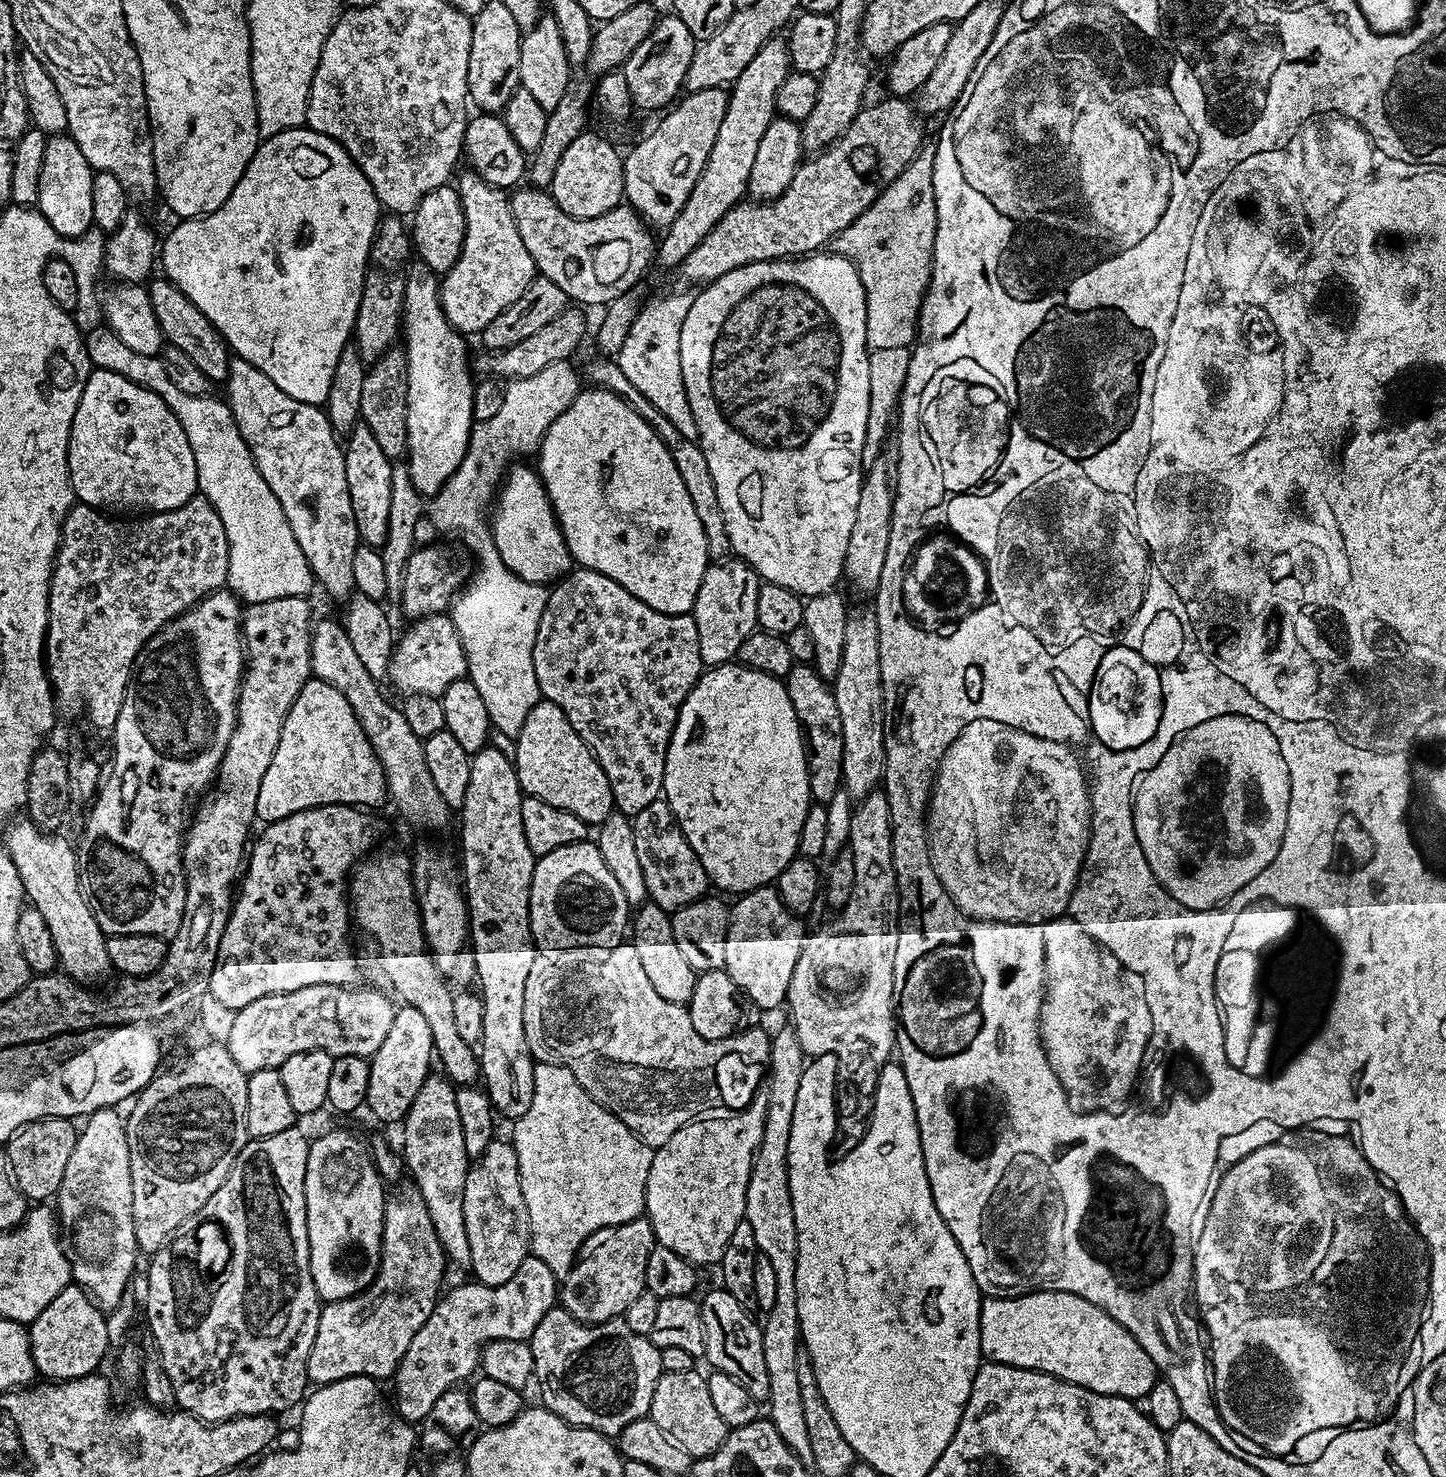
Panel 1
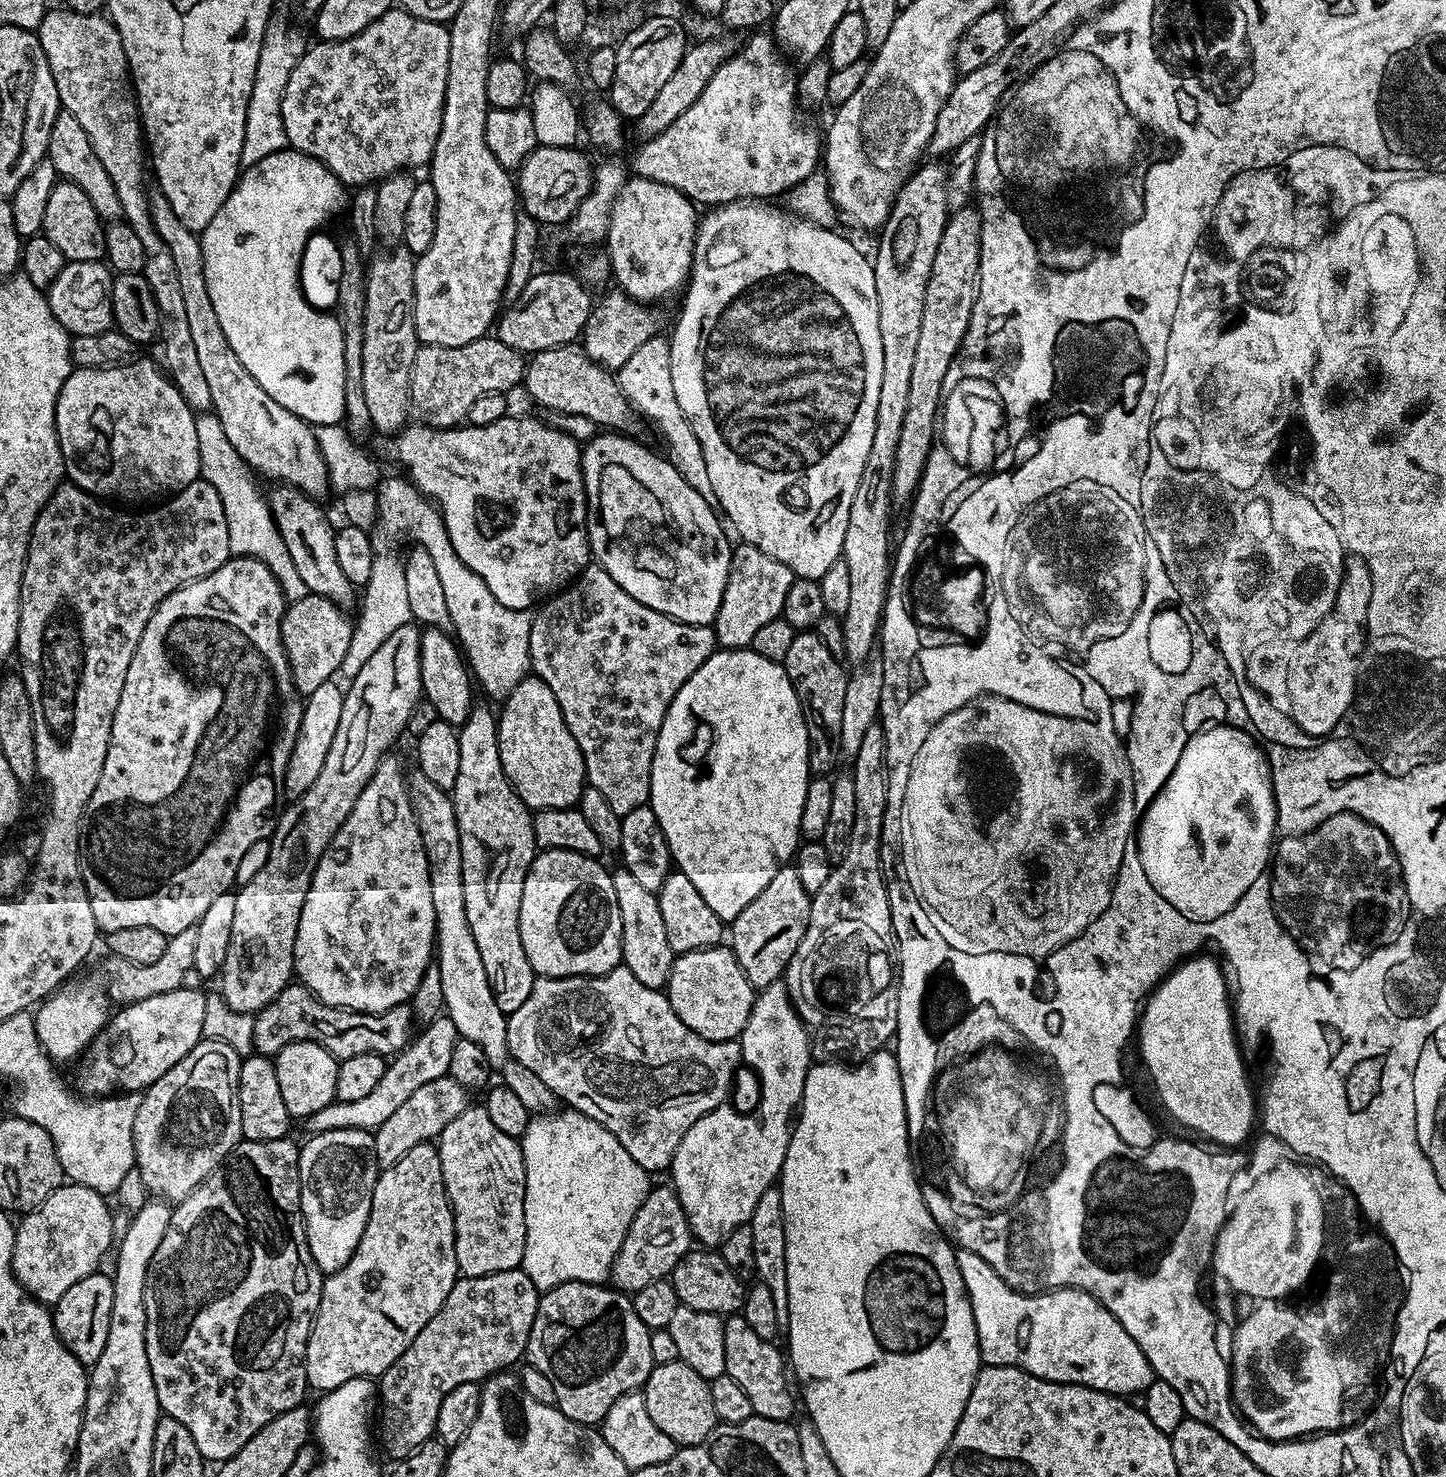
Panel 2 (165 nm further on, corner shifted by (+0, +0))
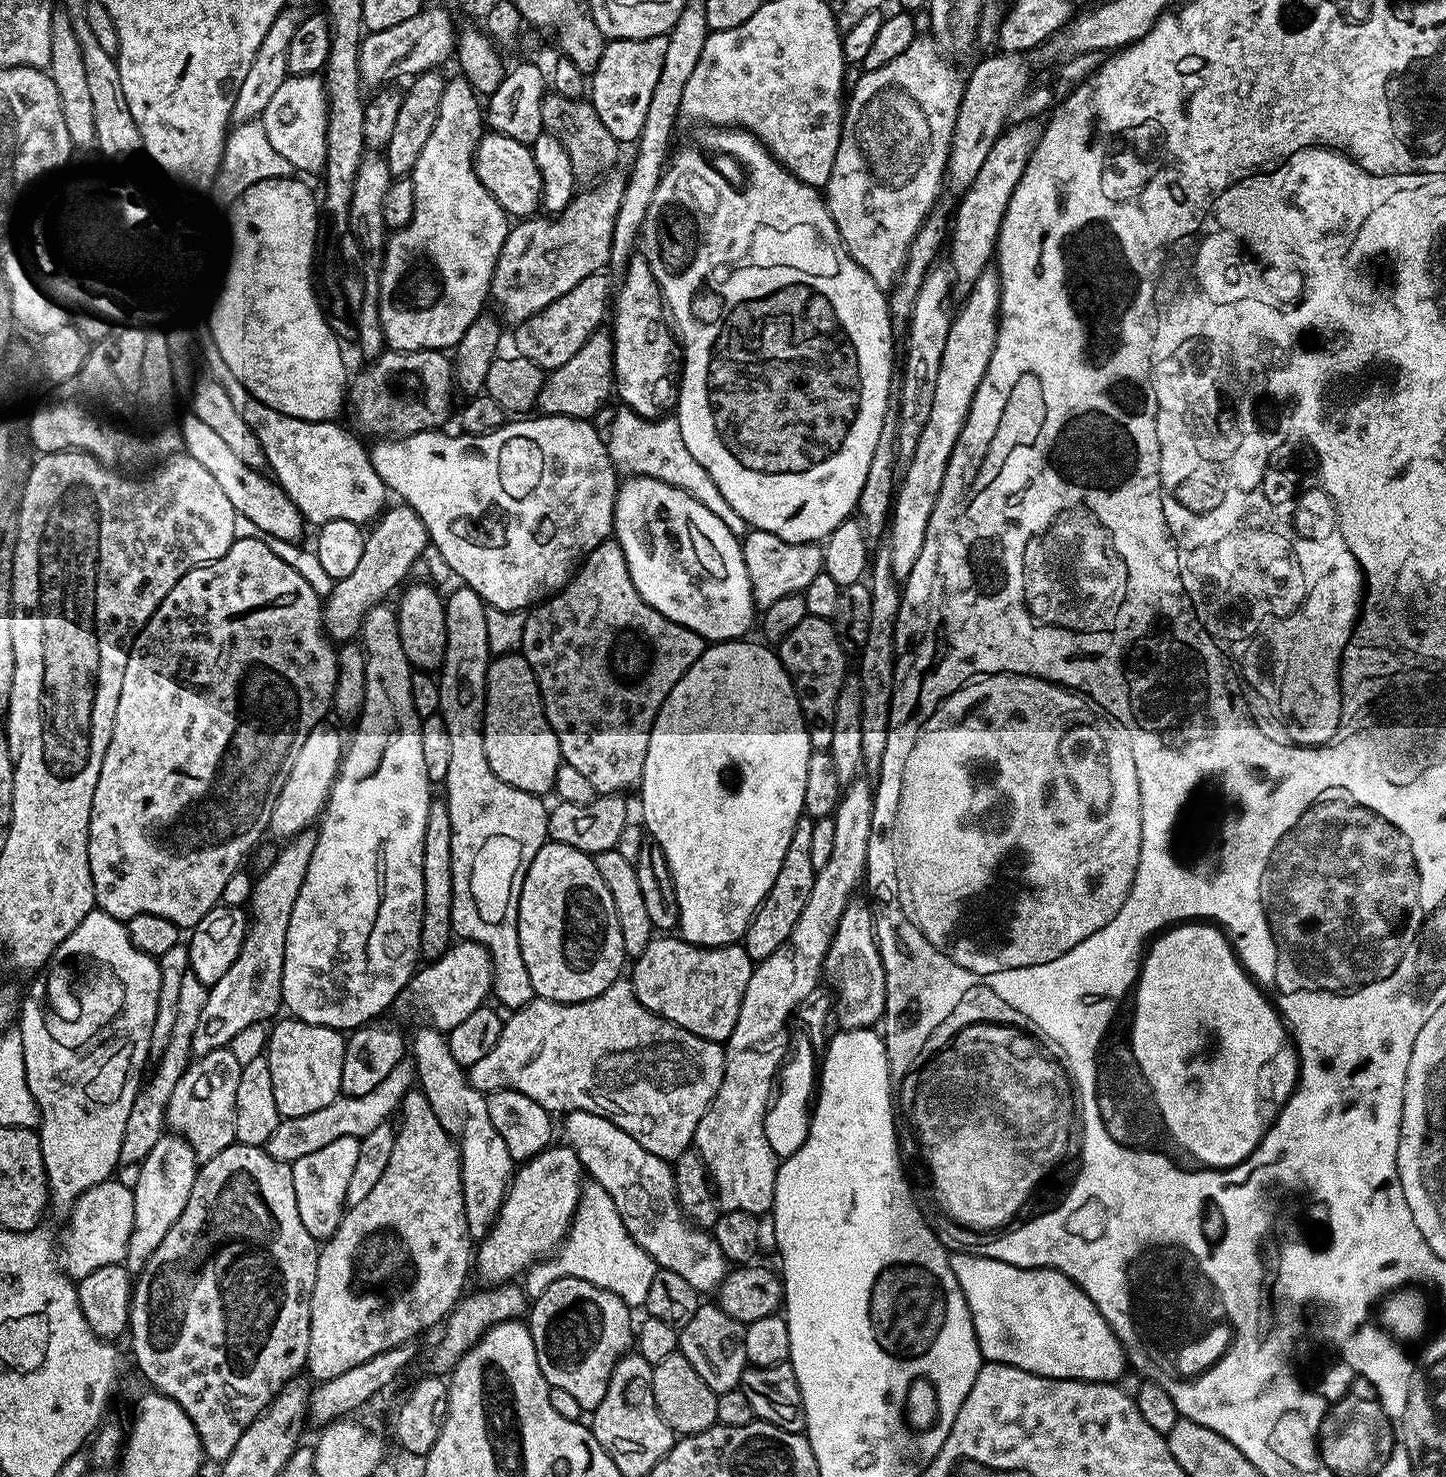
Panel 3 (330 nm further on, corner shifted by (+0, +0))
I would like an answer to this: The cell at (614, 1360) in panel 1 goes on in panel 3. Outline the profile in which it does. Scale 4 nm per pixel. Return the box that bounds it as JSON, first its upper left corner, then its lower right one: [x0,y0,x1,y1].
[526,1278,634,1410]

